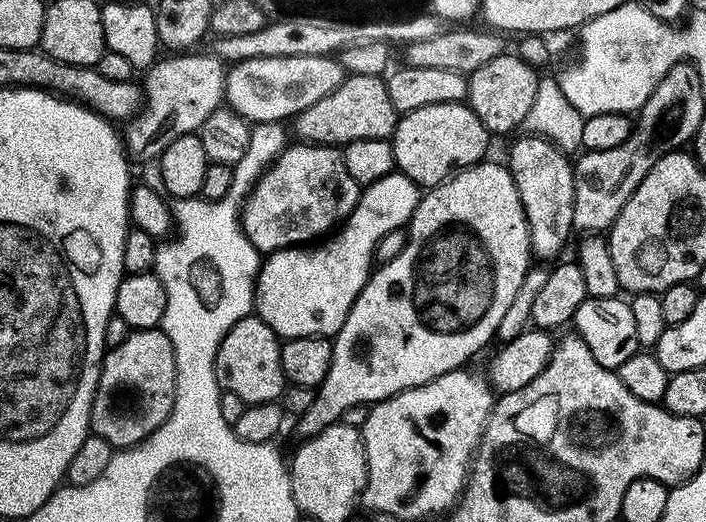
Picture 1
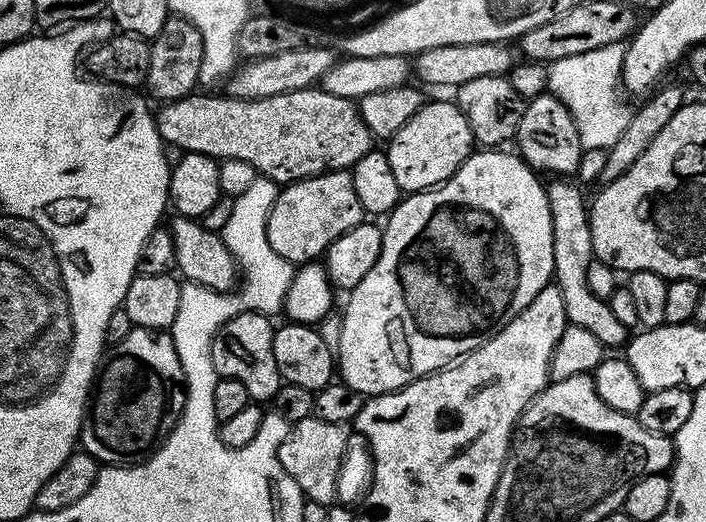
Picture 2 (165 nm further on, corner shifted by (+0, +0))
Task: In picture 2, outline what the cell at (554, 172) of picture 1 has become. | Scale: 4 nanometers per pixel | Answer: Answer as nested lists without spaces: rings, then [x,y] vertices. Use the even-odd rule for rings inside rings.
[[[549,91],[538,94],[538,98],[525,103],[522,122],[518,122],[514,144],[520,147],[518,149],[520,159],[537,174],[556,172],[552,174],[568,178],[579,173],[582,149],[578,130],[574,126],[574,118],[570,110],[566,110],[563,102]]]

